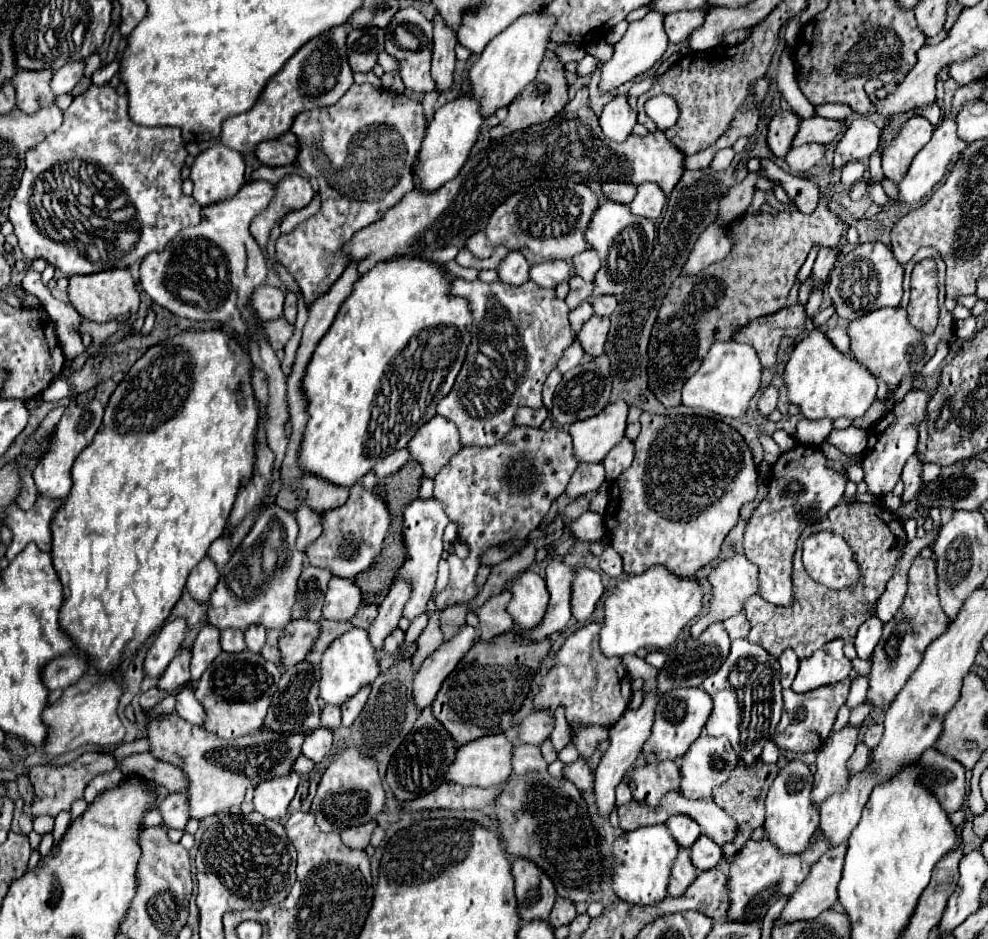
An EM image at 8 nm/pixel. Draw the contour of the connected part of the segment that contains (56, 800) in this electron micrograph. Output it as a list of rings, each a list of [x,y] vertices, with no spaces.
[[[83,753],[75,761],[63,767],[49,767],[49,765],[35,765],[29,769],[29,779],[35,789],[31,811],[33,815],[51,815],[55,817],[59,811],[69,811],[71,803],[79,797],[83,797],[85,785],[95,777],[105,771],[113,771],[115,759],[109,753]]]

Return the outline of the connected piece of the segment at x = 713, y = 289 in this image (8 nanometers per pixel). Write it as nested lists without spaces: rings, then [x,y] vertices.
[[[821,199],[813,213],[801,213],[793,207],[777,215],[745,213],[739,225],[735,227],[737,245],[733,247],[733,251],[723,261],[709,265],[705,271],[701,271],[701,275],[681,275],[679,279],[675,279],[661,305],[649,341],[649,387],[655,393],[655,397],[665,407],[681,405],[681,387],[699,369],[701,359],[707,355],[709,347],[715,341],[729,341],[733,333],[745,327],[749,321],[783,309],[787,303],[787,295],[793,287],[795,275],[805,263],[813,243],[819,241],[837,245],[843,233],[843,223],[845,221],[829,209],[827,199]]]

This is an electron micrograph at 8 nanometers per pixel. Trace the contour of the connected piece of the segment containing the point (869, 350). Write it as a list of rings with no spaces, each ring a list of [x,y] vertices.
[[[939,303],[941,315],[939,315],[939,325],[931,335],[925,335],[921,331],[917,331],[915,327],[911,327],[909,319],[907,319],[907,311],[905,305],[893,307],[893,309],[877,309],[861,319],[855,319],[849,323],[847,333],[851,337],[851,349],[853,355],[865,363],[865,367],[879,379],[883,379],[889,387],[889,391],[895,391],[895,387],[899,385],[901,377],[905,373],[919,373],[921,367],[935,355],[935,349],[941,341],[949,343],[955,335],[955,319],[953,315],[943,307],[943,303]]]

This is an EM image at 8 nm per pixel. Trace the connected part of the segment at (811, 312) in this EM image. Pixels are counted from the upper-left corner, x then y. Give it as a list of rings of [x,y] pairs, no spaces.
[[[827,281],[819,283],[819,285],[811,291],[811,297],[809,297],[809,301],[807,301],[807,317],[815,317],[819,305],[821,305],[821,301],[823,301],[823,289],[825,289],[825,285],[827,285]]]

